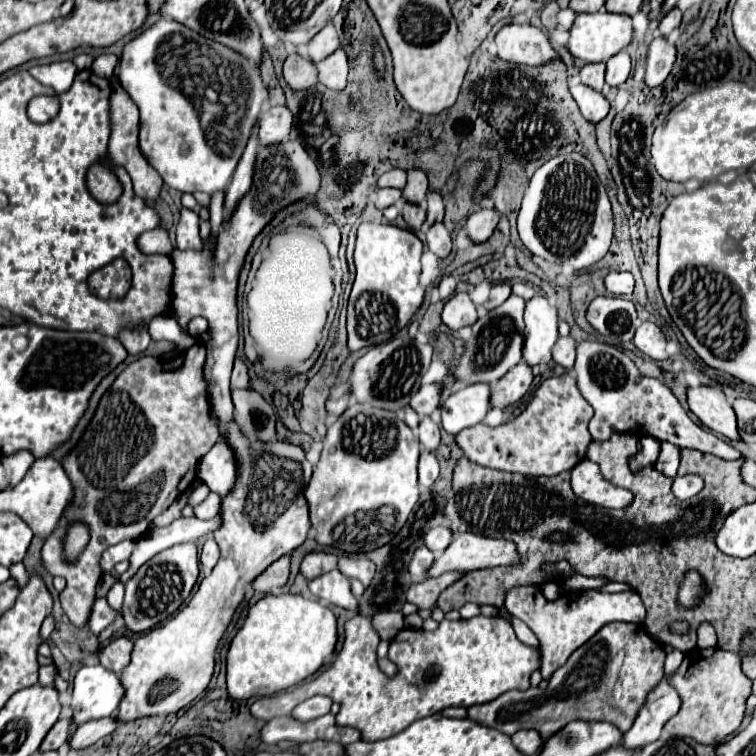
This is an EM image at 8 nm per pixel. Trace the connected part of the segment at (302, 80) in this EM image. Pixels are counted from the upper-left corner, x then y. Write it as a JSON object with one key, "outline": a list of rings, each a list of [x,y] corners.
{"outline":[[[293,53],[287,57],[283,65],[283,77],[291,89],[303,91],[317,83],[317,69],[315,65],[311,65],[309,59]]]}

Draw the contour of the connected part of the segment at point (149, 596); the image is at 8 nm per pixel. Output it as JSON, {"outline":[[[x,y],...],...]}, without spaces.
{"outline":[[[195,543],[173,545],[145,565],[137,569],[137,573],[125,583],[125,601],[123,601],[123,619],[125,629],[133,633],[151,631],[161,621],[169,619],[189,597],[193,585],[199,577],[199,555]]]}

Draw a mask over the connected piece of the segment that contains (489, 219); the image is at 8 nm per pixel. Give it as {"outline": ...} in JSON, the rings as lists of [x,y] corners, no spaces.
{"outline":[[[481,209],[467,217],[463,231],[473,243],[485,243],[493,235],[497,221],[499,221],[499,217],[493,209]]]}

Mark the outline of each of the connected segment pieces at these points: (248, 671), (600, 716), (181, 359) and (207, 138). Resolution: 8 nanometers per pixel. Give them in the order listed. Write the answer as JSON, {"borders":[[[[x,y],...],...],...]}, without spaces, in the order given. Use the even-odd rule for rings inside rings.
{"borders":[[[[265,595],[249,607],[243,627],[231,639],[227,651],[227,691],[233,699],[265,697],[277,691],[285,691],[309,675],[313,675],[335,651],[337,645],[337,621],[329,607],[317,601],[309,601],[301,595]]],[[[609,623],[585,645],[581,645],[565,665],[561,665],[543,691],[529,687],[525,691],[507,691],[491,703],[469,707],[469,717],[481,725],[513,735],[519,729],[535,729],[541,739],[561,731],[571,721],[607,721],[623,733],[631,729],[639,707],[643,705],[651,687],[663,677],[665,651],[647,629],[639,623]],[[567,707],[567,721],[565,721]]],[[[193,345],[191,349],[171,355],[171,359],[157,357],[141,357],[133,361],[113,383],[111,389],[99,403],[95,419],[91,421],[83,441],[73,449],[73,453],[63,461],[65,473],[73,483],[75,497],[63,513],[55,533],[43,545],[43,565],[51,575],[61,575],[67,579],[67,587],[61,593],[61,605],[73,625],[85,627],[95,599],[95,585],[101,575],[99,559],[105,547],[121,543],[125,539],[139,539],[147,531],[147,525],[161,515],[195,479],[199,459],[215,445],[219,439],[219,431],[215,421],[211,419],[211,407],[207,403],[207,391],[203,381],[203,363],[205,363],[205,347]],[[71,521],[83,521],[89,527],[89,543],[85,551],[79,555],[75,563],[65,561],[63,557],[63,541]]],[[[159,19],[131,39],[123,47],[119,67],[121,87],[131,95],[141,113],[139,147],[149,165],[171,189],[183,193],[205,191],[211,195],[225,189],[227,183],[231,183],[231,175],[251,137],[251,129],[259,121],[261,107],[269,97],[261,71],[255,69],[247,57],[239,57],[233,49],[227,49],[173,19]]]]}

